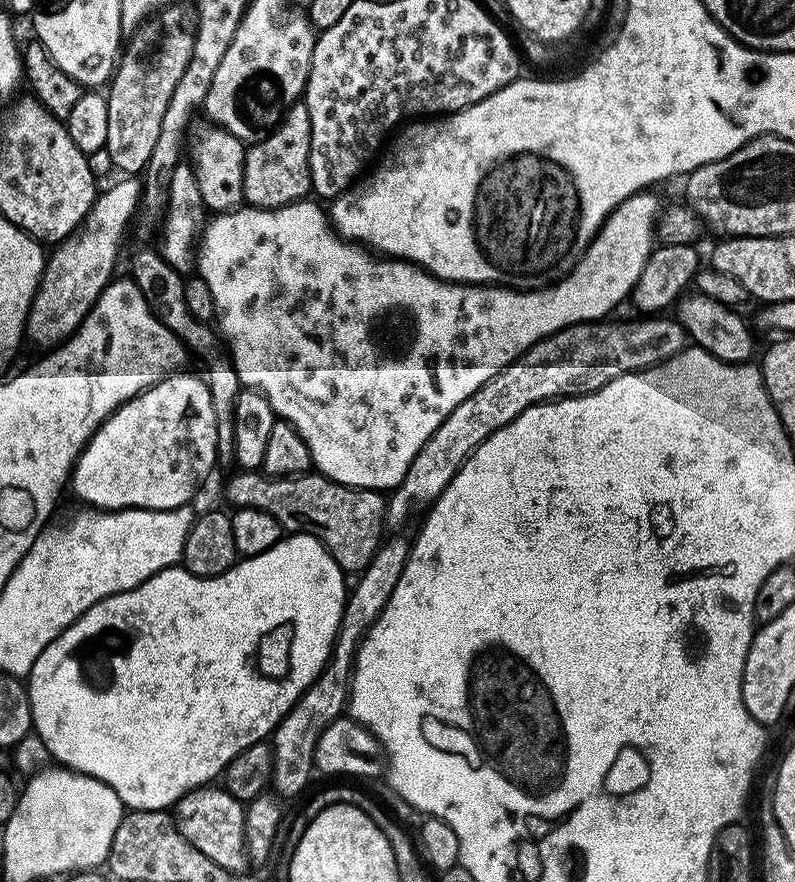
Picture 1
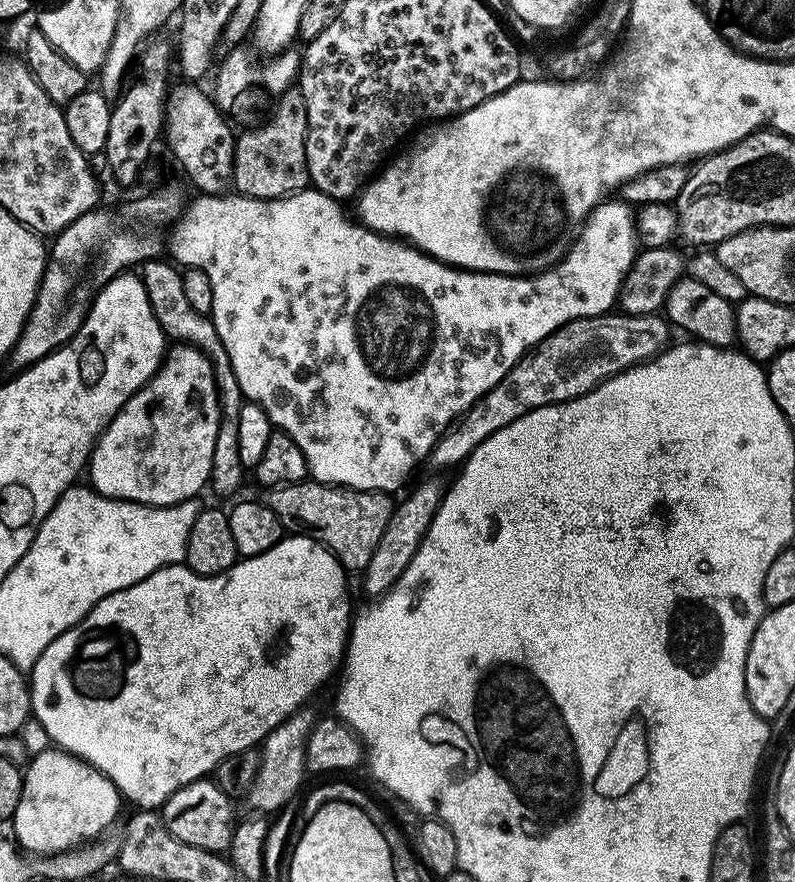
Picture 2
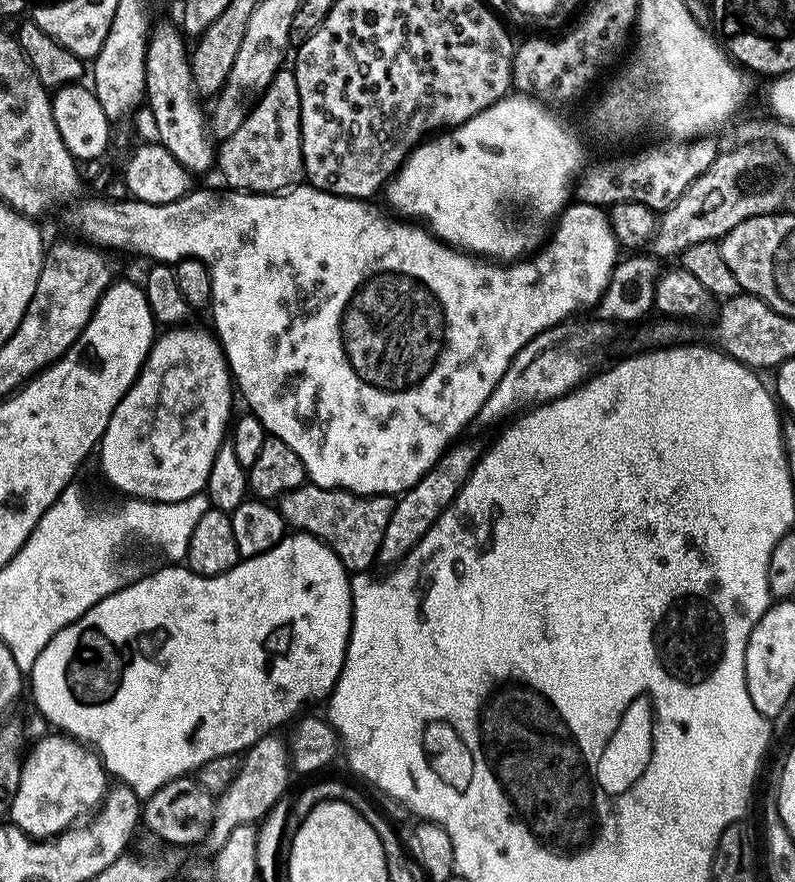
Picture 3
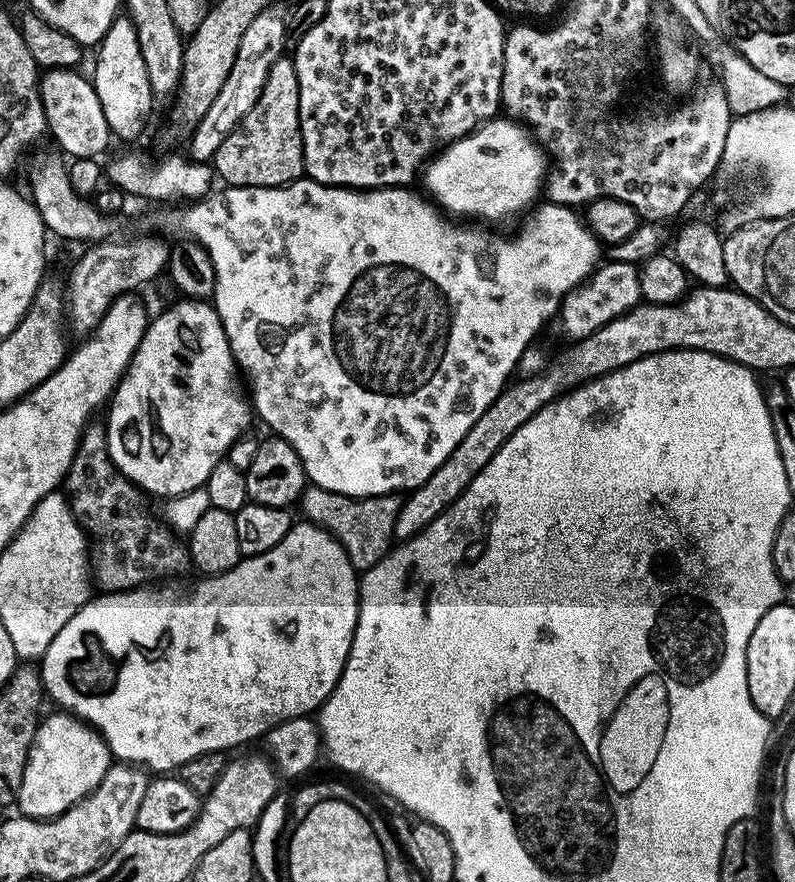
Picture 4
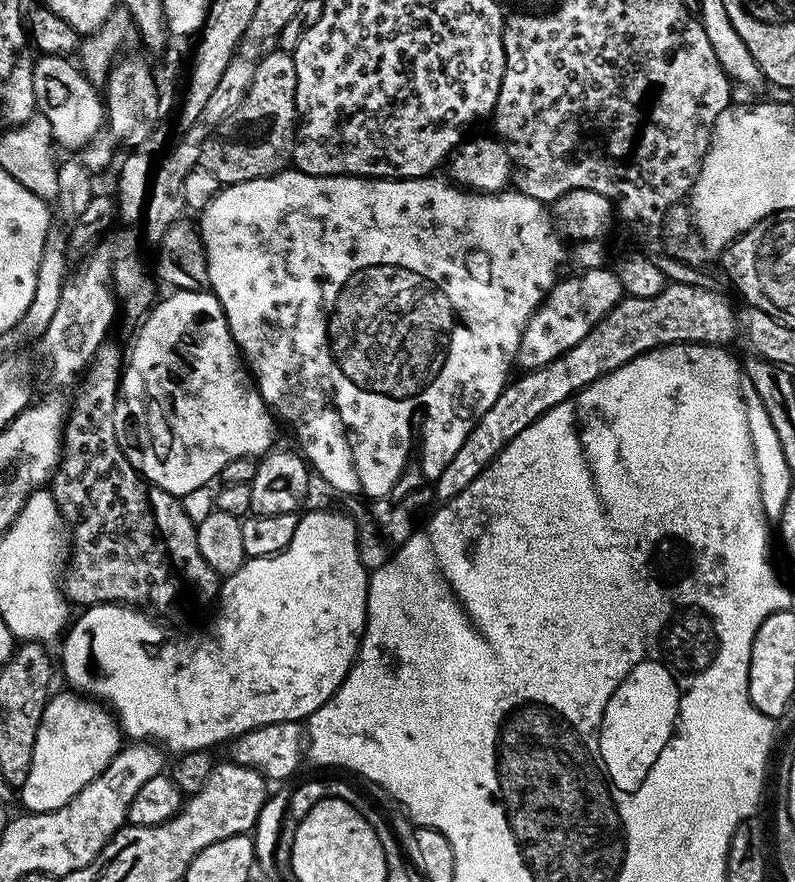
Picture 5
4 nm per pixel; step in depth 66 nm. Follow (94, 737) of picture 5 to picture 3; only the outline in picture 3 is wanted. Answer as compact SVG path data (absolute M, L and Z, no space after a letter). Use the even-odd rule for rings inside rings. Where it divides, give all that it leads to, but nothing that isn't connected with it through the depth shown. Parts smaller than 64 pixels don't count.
M63 734L46 735L35 741L24 756L22 782L18 794L14 794L11 823L30 837L55 838L73 827L83 812L91 813L103 801L110 788L108 780L104 761L87 744Z

